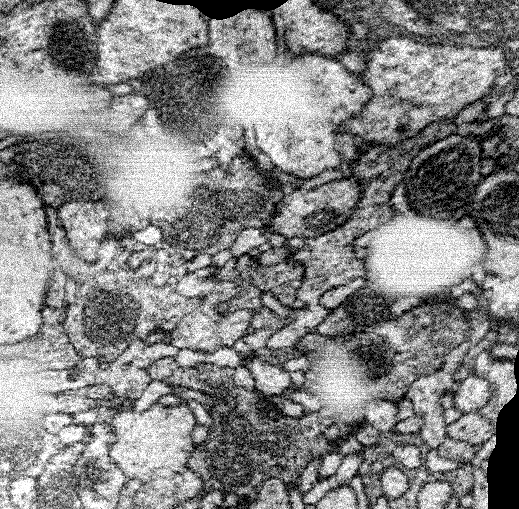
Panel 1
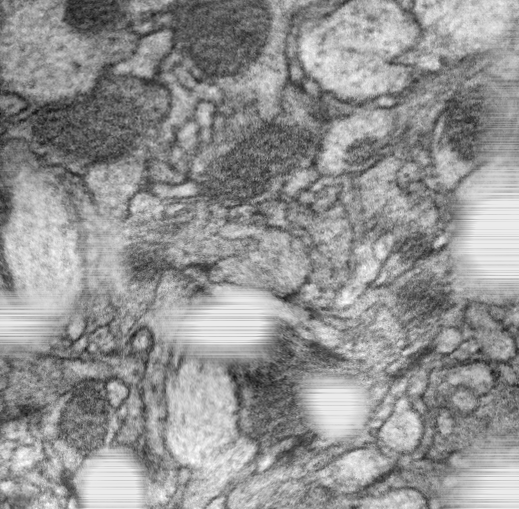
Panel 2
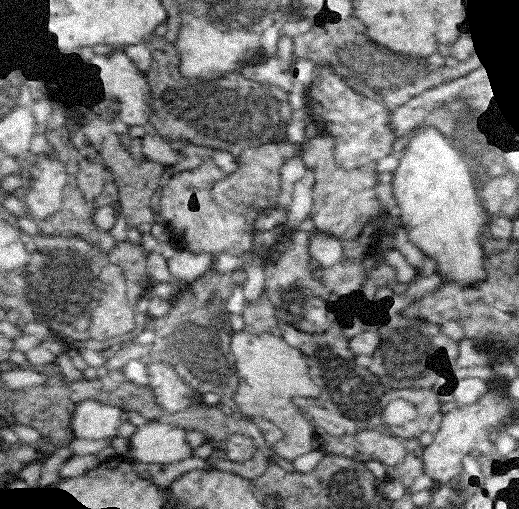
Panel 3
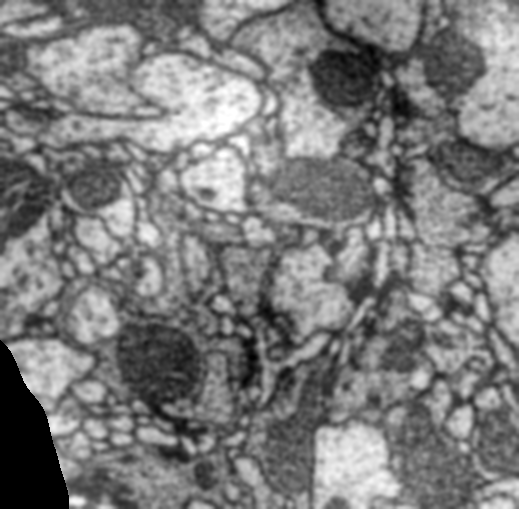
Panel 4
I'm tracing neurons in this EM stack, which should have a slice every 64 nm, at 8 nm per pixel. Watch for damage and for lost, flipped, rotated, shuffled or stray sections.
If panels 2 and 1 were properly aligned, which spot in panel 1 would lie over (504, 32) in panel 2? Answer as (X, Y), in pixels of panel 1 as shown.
(479, 98)

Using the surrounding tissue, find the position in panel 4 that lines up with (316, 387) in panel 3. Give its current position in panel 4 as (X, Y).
(397, 477)

